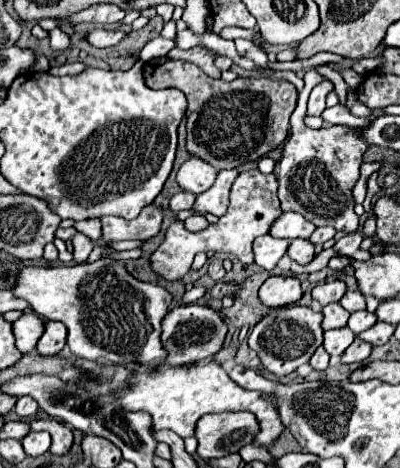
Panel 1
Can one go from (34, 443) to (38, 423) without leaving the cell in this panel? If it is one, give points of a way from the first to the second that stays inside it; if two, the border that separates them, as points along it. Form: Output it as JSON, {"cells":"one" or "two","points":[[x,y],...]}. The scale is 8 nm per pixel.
{"cells":"two","points":[[31,431],[47,431],[51,435],[52,444],[50,447],[49,454]]}

